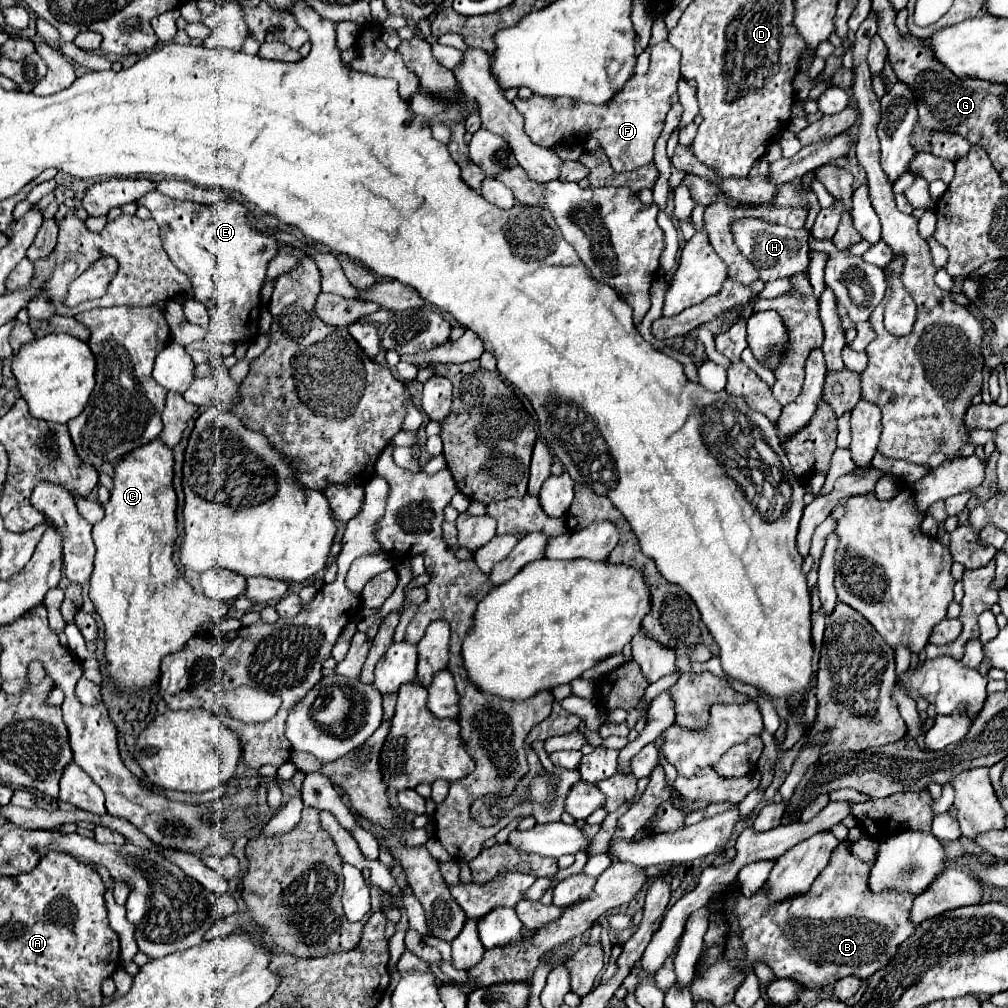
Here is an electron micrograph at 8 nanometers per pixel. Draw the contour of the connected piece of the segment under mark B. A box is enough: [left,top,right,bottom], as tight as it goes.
[722,841,916,989]

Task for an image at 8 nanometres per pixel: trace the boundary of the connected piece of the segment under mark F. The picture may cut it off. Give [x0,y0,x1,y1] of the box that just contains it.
[512,41,680,171]

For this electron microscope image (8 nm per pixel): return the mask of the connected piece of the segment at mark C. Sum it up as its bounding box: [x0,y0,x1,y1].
[90,439,230,695]

